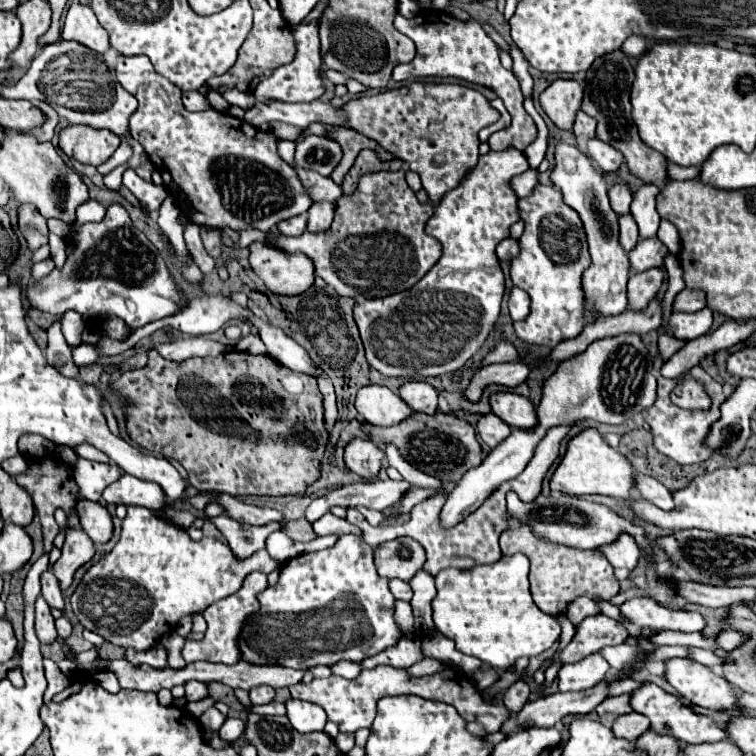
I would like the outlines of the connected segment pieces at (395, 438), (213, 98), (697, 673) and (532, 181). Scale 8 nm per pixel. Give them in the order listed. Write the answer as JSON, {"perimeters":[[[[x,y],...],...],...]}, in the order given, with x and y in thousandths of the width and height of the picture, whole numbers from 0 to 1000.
{"perimeters":[[[[549,546],[544,554],[536,554],[536,560],[520,565],[493,565],[491,560],[480,560],[480,570],[501,586],[520,586],[546,618],[581,636],[607,639],[620,620],[636,612],[636,586],[631,583],[628,567],[602,549]]],[[[276,118],[276,123],[274,123],[274,131],[284,144],[288,144],[290,148],[300,149],[304,138],[294,128],[291,123],[282,118]]],[[[885,872],[880,874],[882,901],[896,917],[917,933],[940,940],[972,940],[980,938],[975,917],[967,911],[959,896],[917,872]]],[[[700,224],[689,231],[684,231],[681,237],[676,237],[676,250],[681,253],[684,261],[694,261],[705,253],[705,247],[710,245],[710,226],[708,224]]]]}

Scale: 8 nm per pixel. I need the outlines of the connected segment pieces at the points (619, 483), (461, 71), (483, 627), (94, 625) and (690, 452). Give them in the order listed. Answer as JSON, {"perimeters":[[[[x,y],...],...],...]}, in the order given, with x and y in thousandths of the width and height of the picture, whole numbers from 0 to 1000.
{"perimeters":[[[[774,567],[761,581],[753,583],[750,602],[745,604],[745,610],[739,612],[729,634],[729,647],[739,652],[750,652],[750,655],[763,655],[763,657],[803,655],[803,657],[832,663],[840,657],[837,652],[840,623],[832,607],[821,597],[806,591],[790,567]]],[[[567,12],[567,15],[552,17],[549,25],[536,25],[525,20],[522,36],[549,57],[552,73],[544,83],[525,86],[520,91],[520,107],[546,107],[554,102],[602,102],[628,112],[642,112],[649,120],[655,120],[655,126],[668,136],[668,144],[679,157],[671,171],[657,173],[647,181],[646,190],[649,200],[668,200],[673,194],[694,200],[694,194],[708,187],[710,168],[702,152],[692,144],[692,123],[689,123],[687,107],[679,99],[679,94],[663,89],[657,60],[647,52],[647,46],[628,25],[612,30],[599,20]]],[[[689,731],[618,755],[585,754],[575,763],[575,832],[599,845],[610,864],[631,869],[649,882],[676,882],[687,869],[705,869],[724,861],[739,845],[742,829],[737,819],[726,819],[705,798],[697,761],[700,739]]],[[[168,671],[157,718],[126,745],[94,790],[107,827],[157,856],[192,861],[218,837],[231,835],[239,816],[316,782],[332,755],[358,758],[372,745],[351,726],[329,739],[308,739],[303,724],[282,710],[255,716],[245,700],[205,684],[192,671]]],[[[925,483],[917,485],[911,491],[911,496],[917,496],[919,501],[925,501],[925,504],[933,507],[933,515],[935,515],[938,525],[943,528],[943,538],[938,544],[906,544],[906,541],[896,538],[893,533],[888,533],[885,522],[890,517],[890,512],[896,509],[896,501],[880,501],[880,499],[872,499],[869,501],[869,530],[866,530],[866,536],[851,544],[851,554],[861,562],[861,573],[864,573],[864,583],[866,583],[869,597],[874,597],[877,602],[888,604],[890,610],[896,610],[901,615],[927,612],[927,610],[933,610],[933,607],[938,607],[943,602],[943,594],[933,589],[933,578],[938,575],[940,562],[954,552],[951,538],[962,528],[956,522],[954,509],[948,504],[943,504]]]]}

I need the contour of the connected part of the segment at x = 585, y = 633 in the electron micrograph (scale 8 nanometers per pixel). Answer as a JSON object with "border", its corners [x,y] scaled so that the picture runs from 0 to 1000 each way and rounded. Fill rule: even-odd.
{"border":[[[803,813],[776,816],[763,829],[758,848],[742,858],[739,874],[745,880],[763,877],[776,866],[795,861],[798,856],[827,851],[829,843],[832,843],[832,835],[821,824],[816,824],[813,819],[808,819]]]}

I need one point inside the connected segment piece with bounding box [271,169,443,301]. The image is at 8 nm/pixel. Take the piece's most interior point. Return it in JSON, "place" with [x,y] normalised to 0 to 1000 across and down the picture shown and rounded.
{"place":[499,324]}

